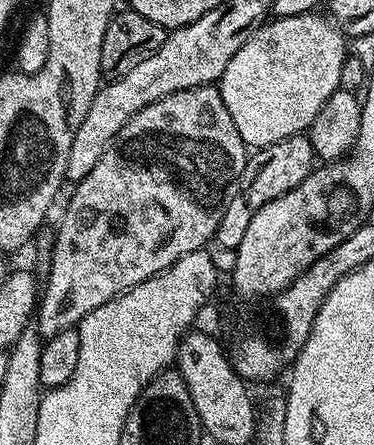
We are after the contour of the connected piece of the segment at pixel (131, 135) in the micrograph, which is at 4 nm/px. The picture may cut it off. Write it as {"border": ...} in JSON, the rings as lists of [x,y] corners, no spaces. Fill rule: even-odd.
{"border":[[[205,84],[204,86],[196,86],[188,90],[180,90],[176,94],[168,94],[168,98],[160,98],[160,102],[152,102],[152,106],[144,106],[144,110],[140,110],[137,114],[129,120],[124,126],[124,130],[120,130],[120,134],[116,134],[116,138],[108,146],[108,150],[104,150],[104,154],[100,154],[100,162],[96,162],[96,166],[92,166],[92,174],[88,174],[83,180],[77,181],[73,185],[74,193],[70,196],[70,201],[66,204],[66,213],[62,216],[62,225],[58,228],[58,237],[54,240],[54,253],[50,256],[50,273],[46,276],[46,284],[44,280],[44,287],[40,292],[40,299],[36,309],[36,327],[43,338],[51,338],[60,335],[62,331],[68,331],[75,326],[82,323],[82,320],[91,312],[100,306],[104,306],[104,302],[108,302],[112,298],[116,298],[121,292],[126,292],[132,286],[136,286],[140,282],[144,282],[148,278],[152,278],[156,274],[160,274],[164,270],[171,268],[174,263],[180,258],[184,258],[184,254],[192,254],[192,250],[200,250],[206,248],[207,245],[217,237],[218,227],[220,226],[220,218],[224,218],[224,210],[228,210],[228,206],[232,202],[232,198],[236,198],[238,187],[240,186],[240,178],[244,174],[244,166],[248,159],[248,146],[240,138],[240,130],[236,130],[236,122],[232,122],[232,114],[228,114],[228,106],[224,106],[224,98],[222,97],[221,87],[214,84]]]}

